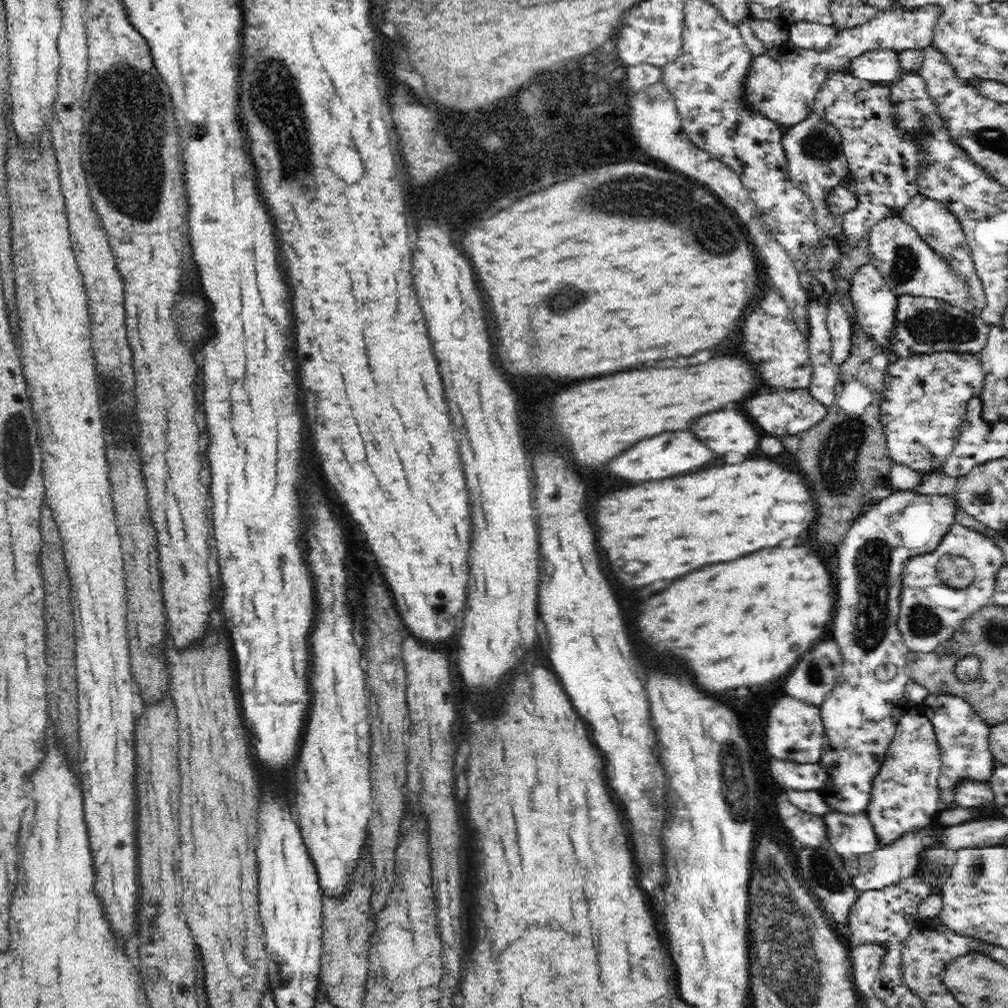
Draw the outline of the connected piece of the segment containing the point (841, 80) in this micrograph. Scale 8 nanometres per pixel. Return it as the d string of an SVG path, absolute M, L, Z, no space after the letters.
M839 68L827 74L826 80L817 92L814 106L812 106L812 112L839 130L850 170L849 180L858 197L858 206L844 214L845 246L840 247L843 255L856 248L858 242L869 233L870 228L882 219L898 217L902 208L920 192L917 183L919 150L915 148L913 140L907 140L907 137L903 136L903 133L892 124L892 115L895 114L895 110L891 105L890 94L891 89L888 86L856 78L848 68Z

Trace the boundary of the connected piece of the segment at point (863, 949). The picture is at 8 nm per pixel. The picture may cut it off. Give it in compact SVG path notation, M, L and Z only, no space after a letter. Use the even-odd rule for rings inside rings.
M878 943L850 947L850 958L853 959L852 979L862 997L873 996L872 986L884 956L886 947Z

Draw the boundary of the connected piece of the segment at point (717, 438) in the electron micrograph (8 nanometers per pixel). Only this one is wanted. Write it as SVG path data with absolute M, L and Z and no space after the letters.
M720 410L714 414L708 414L706 418L702 418L702 422L698 422L698 426L692 426L690 430L694 430L694 434L698 434L698 438L702 438L702 442L706 442L706 446L710 446L714 452L736 452L736 454L752 454L754 450L758 450L760 444L760 430L754 428L754 424L738 410Z

